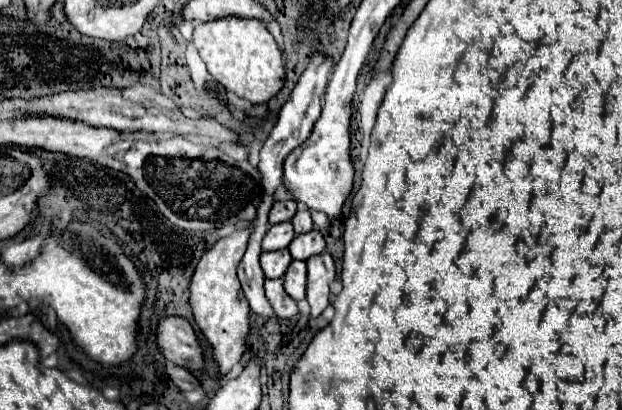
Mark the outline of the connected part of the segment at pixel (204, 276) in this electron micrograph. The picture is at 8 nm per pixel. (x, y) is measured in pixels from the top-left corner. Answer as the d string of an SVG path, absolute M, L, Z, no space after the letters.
M248 224L246 228L234 230L230 236L220 238L208 252L204 252L190 282L190 306L194 310L194 318L204 338L214 348L214 360L218 362L222 374L228 374L232 366L240 362L246 350L246 336L250 332L250 306L240 288L236 268L246 252L252 232L254 228Z

